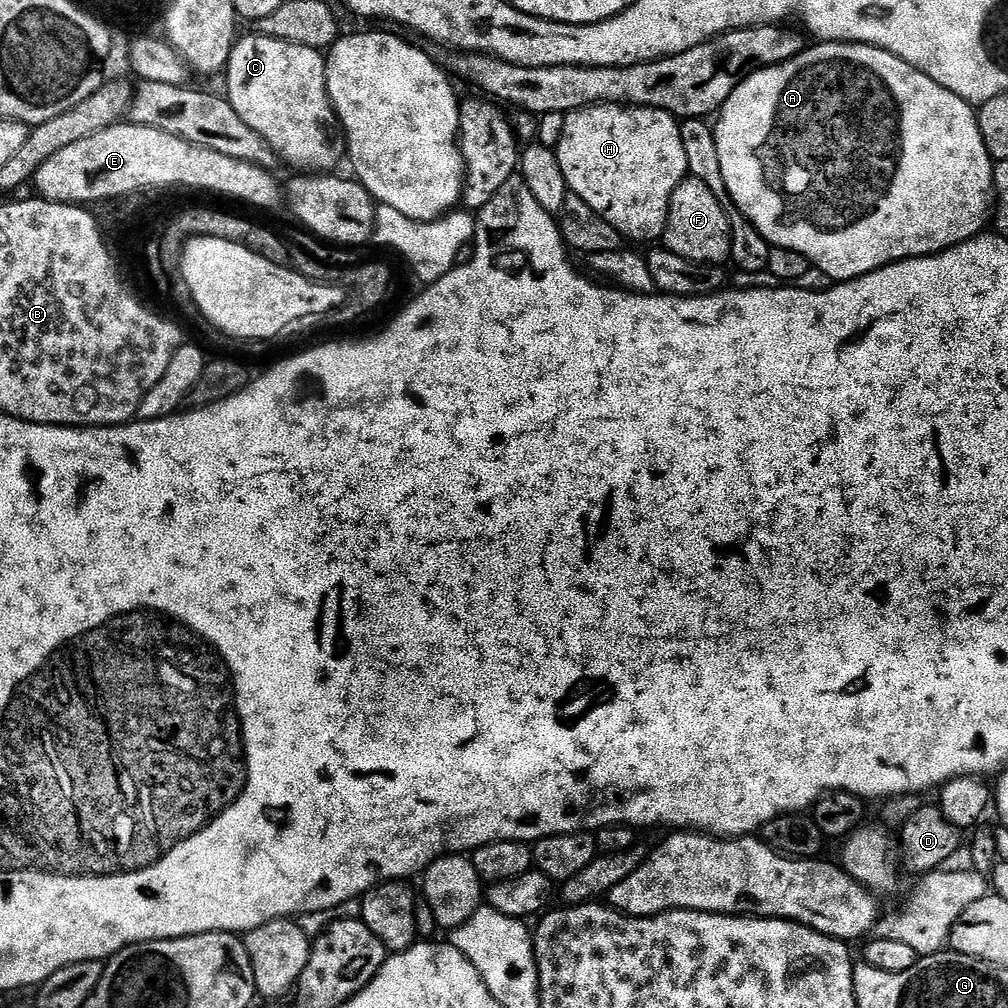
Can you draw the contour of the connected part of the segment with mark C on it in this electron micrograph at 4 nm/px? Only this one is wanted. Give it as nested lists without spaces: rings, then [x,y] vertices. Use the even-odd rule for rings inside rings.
[[[255,34],[237,39],[232,47],[228,59],[226,75],[228,75],[228,92],[226,99],[228,105],[236,111],[238,118],[250,126],[264,140],[267,136],[276,136],[276,144],[284,148],[284,155],[280,160],[285,165],[299,170],[304,174],[320,174],[324,168],[332,168],[335,164],[345,163],[346,137],[340,126],[340,119],[332,107],[332,100],[328,96],[328,69],[323,55],[315,48],[294,46],[285,40],[270,38],[263,34]],[[300,140],[308,140],[304,148],[300,148]]]

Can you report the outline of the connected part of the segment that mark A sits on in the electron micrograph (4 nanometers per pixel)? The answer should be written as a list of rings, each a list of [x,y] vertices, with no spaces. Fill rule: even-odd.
[[[835,42],[813,45],[813,48],[812,45],[805,47],[804,52],[792,60],[750,74],[720,108],[720,121],[714,124],[718,162],[722,162],[722,178],[726,178],[726,190],[736,209],[764,235],[769,245],[802,254],[815,271],[817,268],[825,272],[832,282],[857,280],[887,264],[912,260],[915,256],[935,256],[981,235],[985,231],[984,223],[987,220],[989,223],[990,205],[994,200],[994,161],[980,133],[977,109],[958,98],[958,94],[938,86],[934,78],[881,48]]]

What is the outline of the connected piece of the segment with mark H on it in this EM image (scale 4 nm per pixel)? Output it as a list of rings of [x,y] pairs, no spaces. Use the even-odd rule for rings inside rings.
[[[593,104],[590,108],[567,113],[564,120],[561,140],[555,150],[570,191],[578,194],[578,198],[582,198],[582,202],[586,202],[586,206],[598,213],[625,241],[659,241],[666,230],[670,198],[689,175],[680,133],[681,121],[661,108],[627,104]]]

